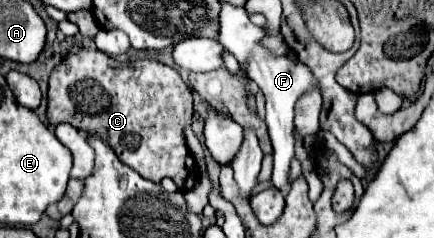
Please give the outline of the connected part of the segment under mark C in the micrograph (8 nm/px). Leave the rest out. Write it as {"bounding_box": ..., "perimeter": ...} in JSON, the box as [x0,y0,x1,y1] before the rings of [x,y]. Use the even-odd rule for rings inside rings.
{"bounding_box":[47,45,197,191],"perimeter":[[[75,45],[49,77],[47,119],[51,125],[71,123],[81,131],[99,135],[141,177],[151,181],[171,177],[179,191],[189,191],[197,183],[197,165],[185,143],[185,127],[191,117],[189,87],[173,67],[159,61],[119,63],[97,49]]]}

